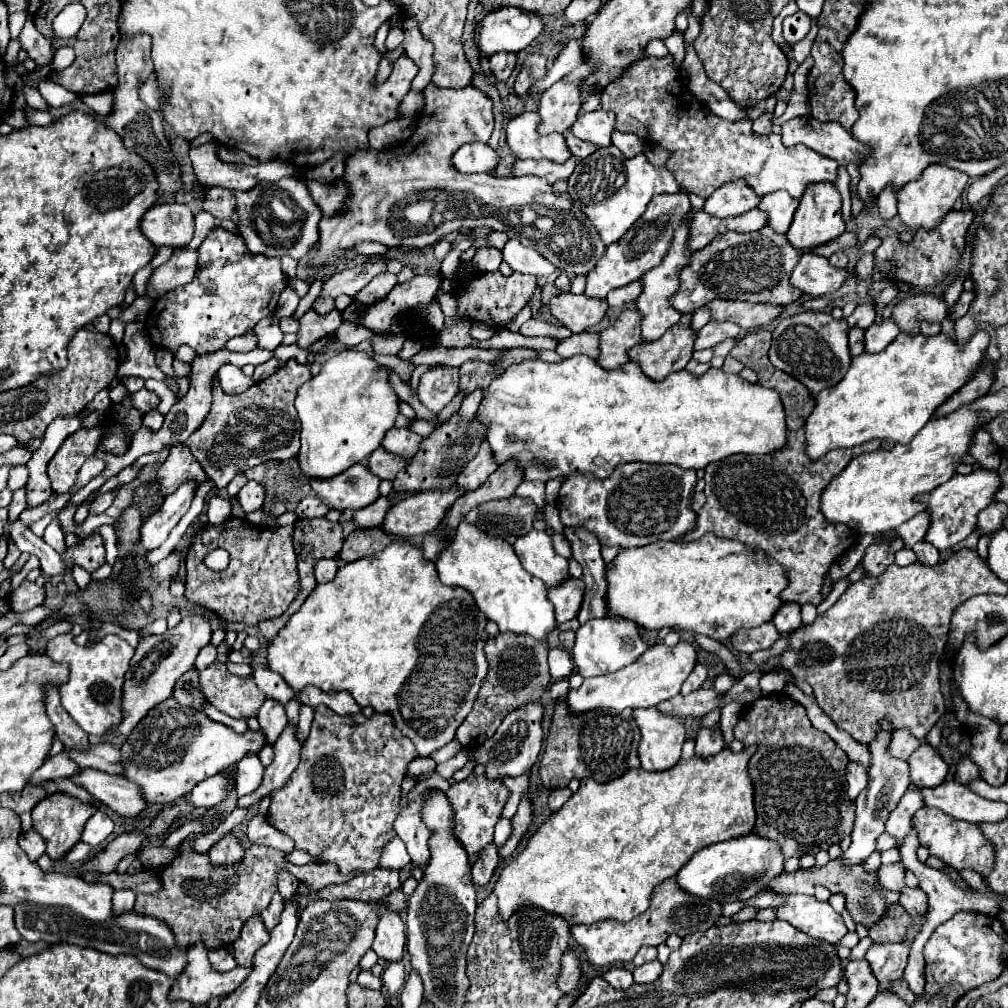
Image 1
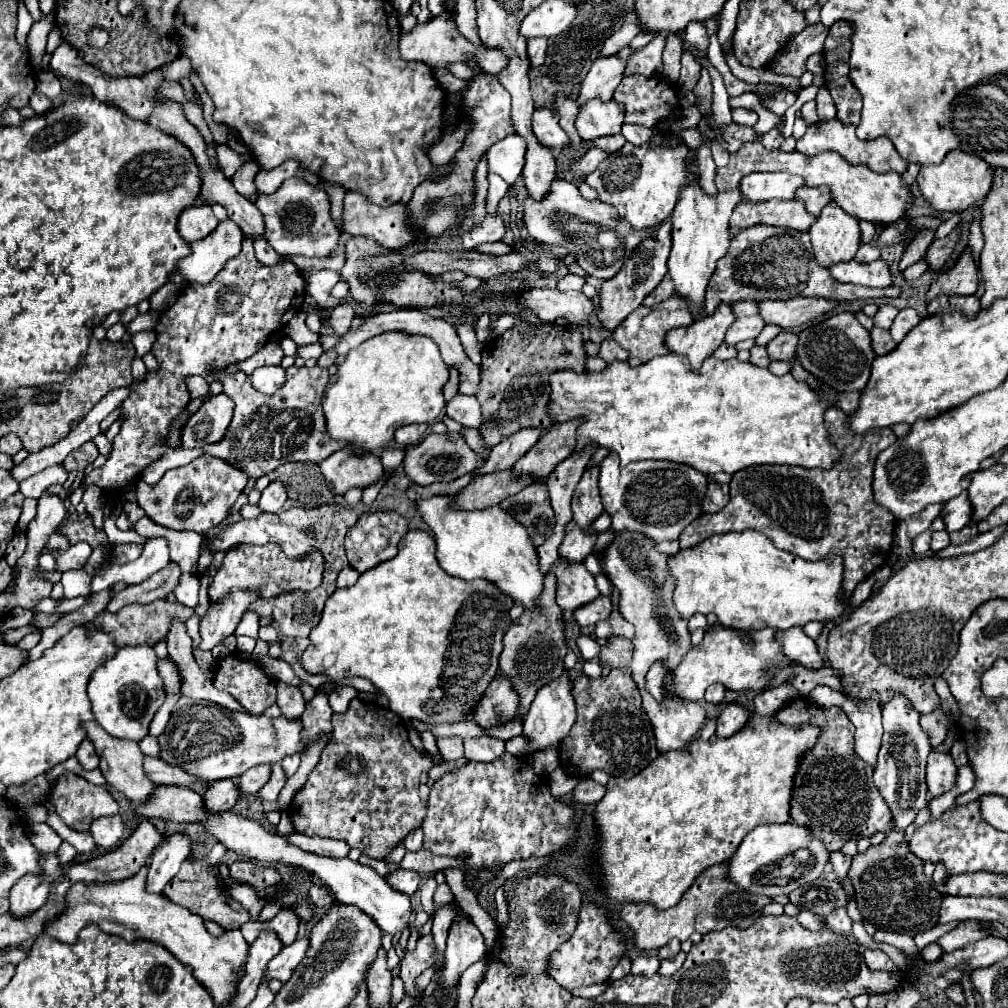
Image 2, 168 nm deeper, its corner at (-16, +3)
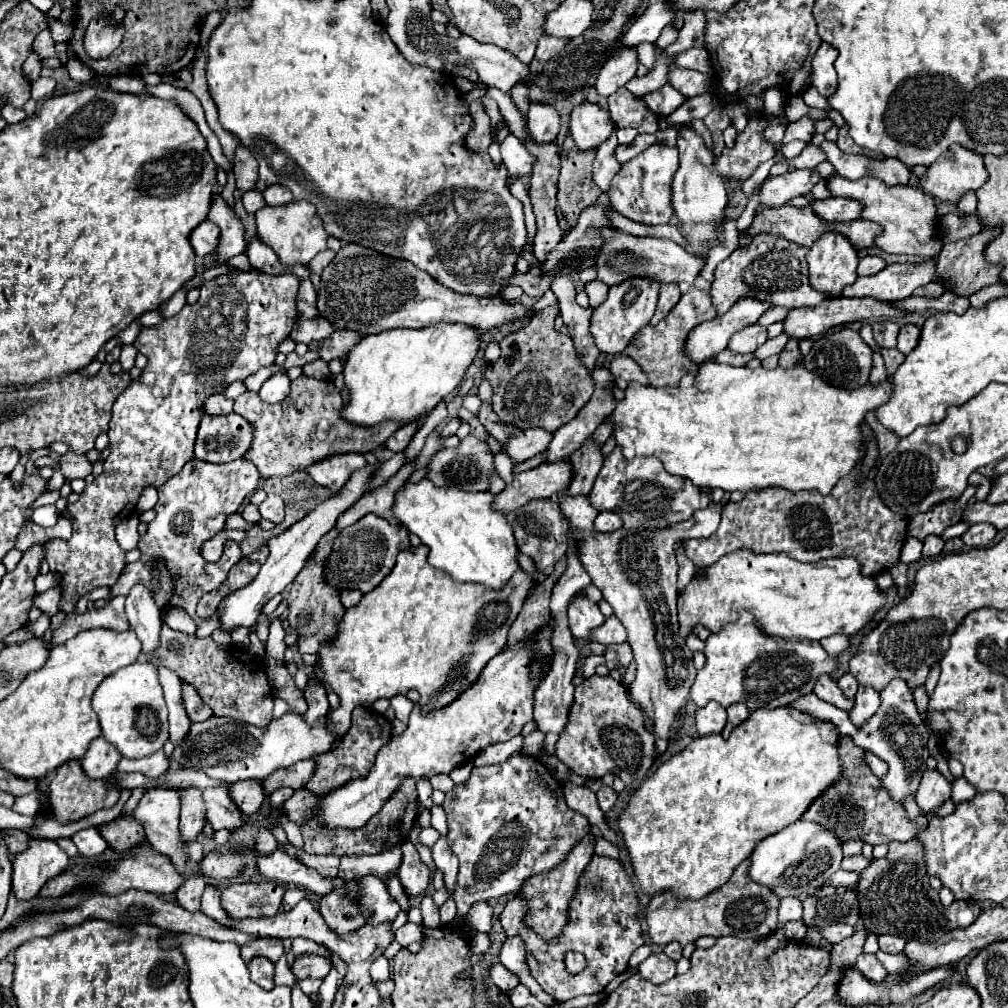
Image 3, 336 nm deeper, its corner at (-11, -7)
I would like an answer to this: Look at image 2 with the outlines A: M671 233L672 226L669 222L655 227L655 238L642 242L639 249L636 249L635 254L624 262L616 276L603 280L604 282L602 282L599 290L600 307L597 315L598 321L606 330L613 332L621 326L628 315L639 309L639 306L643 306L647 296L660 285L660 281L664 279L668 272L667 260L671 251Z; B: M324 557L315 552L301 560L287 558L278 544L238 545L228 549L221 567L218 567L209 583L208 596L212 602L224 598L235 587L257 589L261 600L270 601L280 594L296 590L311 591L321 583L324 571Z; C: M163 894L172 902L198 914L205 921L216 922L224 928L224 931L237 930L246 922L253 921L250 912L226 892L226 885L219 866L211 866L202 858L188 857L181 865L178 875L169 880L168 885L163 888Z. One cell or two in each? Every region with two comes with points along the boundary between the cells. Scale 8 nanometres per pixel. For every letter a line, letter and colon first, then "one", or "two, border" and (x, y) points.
A: one
B: one
C: one

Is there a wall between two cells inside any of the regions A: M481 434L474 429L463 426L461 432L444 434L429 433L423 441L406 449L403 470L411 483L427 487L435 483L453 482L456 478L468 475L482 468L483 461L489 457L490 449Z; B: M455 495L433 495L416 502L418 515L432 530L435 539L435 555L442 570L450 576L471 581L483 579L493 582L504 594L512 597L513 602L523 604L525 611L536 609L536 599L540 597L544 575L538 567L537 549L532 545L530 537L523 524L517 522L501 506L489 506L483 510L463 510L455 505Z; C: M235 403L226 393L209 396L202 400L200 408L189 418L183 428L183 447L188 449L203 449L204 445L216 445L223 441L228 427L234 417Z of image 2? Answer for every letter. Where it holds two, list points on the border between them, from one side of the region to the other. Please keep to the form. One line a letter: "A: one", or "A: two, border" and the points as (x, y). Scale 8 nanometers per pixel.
A: two, border (459, 432), (470, 446), (483, 460)
B: one
C: one

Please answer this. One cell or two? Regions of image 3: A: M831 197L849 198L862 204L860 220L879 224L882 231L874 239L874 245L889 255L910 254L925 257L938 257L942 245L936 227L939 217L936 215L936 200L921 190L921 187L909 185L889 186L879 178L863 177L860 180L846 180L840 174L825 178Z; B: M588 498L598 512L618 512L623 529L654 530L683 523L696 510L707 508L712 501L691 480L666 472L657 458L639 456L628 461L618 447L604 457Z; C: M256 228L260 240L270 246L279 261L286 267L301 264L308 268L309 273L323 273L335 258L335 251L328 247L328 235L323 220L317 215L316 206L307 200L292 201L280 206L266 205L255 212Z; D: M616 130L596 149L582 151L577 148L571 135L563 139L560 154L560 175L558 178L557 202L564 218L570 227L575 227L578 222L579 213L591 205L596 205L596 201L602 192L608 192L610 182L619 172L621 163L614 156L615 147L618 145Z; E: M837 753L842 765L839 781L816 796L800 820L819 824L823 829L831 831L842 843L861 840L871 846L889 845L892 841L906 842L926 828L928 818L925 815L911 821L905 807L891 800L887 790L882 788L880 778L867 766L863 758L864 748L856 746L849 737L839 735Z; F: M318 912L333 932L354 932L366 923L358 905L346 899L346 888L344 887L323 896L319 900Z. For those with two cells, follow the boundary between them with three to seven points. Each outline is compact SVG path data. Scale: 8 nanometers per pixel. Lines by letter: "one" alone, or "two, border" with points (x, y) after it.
A: one
B: one
C: two, border (327, 246), (316, 255), (307, 266)
D: two, border (596, 149), (591, 162), (591, 177), (602, 191)
E: one
F: one

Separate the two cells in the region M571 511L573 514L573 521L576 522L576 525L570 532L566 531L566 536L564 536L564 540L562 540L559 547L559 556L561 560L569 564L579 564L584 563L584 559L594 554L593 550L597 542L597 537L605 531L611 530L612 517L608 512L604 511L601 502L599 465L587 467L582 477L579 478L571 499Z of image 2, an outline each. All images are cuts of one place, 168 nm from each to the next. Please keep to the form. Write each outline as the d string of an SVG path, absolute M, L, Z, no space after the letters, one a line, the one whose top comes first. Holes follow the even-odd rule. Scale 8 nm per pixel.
M599 465L587 467L579 478L571 499L571 511L573 521L582 529L591 526L604 511L599 489Z
M601 511L600 516L592 522L591 526L582 529L575 525L560 544L560 559L569 564L584 563L584 559L593 555L597 537L605 531L611 530L612 517L608 512Z

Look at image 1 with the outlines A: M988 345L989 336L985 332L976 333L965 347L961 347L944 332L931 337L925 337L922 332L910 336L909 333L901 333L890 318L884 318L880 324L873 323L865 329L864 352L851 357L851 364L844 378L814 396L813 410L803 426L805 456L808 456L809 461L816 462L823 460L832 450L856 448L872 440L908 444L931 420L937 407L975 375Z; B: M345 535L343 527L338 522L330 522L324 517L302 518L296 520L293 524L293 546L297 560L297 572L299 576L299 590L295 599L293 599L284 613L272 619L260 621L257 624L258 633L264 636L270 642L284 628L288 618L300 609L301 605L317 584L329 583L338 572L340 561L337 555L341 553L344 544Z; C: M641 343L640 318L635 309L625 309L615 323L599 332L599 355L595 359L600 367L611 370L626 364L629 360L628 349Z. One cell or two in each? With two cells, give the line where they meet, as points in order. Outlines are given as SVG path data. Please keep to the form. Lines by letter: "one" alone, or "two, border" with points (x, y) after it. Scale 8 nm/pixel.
A: two, border (899, 331), (881, 350), (864, 352)
B: two, border (336, 558), (321, 558), (313, 566), (312, 571), (317, 583)
C: one

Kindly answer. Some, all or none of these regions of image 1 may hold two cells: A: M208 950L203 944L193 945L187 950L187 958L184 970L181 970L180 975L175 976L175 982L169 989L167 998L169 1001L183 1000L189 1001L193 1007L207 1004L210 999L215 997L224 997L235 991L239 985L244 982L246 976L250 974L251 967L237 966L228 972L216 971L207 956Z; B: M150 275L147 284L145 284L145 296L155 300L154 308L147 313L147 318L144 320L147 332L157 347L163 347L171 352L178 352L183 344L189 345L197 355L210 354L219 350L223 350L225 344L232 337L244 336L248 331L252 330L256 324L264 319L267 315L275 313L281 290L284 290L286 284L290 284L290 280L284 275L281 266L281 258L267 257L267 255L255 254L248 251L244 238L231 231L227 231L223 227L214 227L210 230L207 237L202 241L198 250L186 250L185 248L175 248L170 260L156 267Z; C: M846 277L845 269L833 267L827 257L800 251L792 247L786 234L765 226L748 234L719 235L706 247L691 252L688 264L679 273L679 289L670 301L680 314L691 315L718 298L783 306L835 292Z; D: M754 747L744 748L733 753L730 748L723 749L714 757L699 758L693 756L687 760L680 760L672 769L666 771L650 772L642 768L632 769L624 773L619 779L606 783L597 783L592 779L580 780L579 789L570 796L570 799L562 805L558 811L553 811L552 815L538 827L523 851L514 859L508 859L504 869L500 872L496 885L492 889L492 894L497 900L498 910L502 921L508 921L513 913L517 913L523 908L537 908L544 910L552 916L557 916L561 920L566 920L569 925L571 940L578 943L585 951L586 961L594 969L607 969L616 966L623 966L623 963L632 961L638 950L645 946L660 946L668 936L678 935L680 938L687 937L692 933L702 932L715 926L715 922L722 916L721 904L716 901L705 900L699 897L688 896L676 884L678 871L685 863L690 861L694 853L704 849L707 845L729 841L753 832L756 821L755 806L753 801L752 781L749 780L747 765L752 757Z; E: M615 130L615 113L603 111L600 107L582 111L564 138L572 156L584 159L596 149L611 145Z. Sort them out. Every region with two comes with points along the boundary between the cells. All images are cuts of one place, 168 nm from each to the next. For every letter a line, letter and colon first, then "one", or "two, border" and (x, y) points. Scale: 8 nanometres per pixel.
A: one
B: two, border (197, 250), (196, 267), (193, 277), (185, 284), (171, 288), (155, 300)
C: two, border (802, 251), (791, 270), (788, 282), (802, 294), (803, 298)
D: two, border (674, 878), (663, 880), (652, 891), (647, 907), (625, 922), (606, 919), (570, 927)
E: two, border (569, 131), (579, 138), (592, 142), (598, 148)

